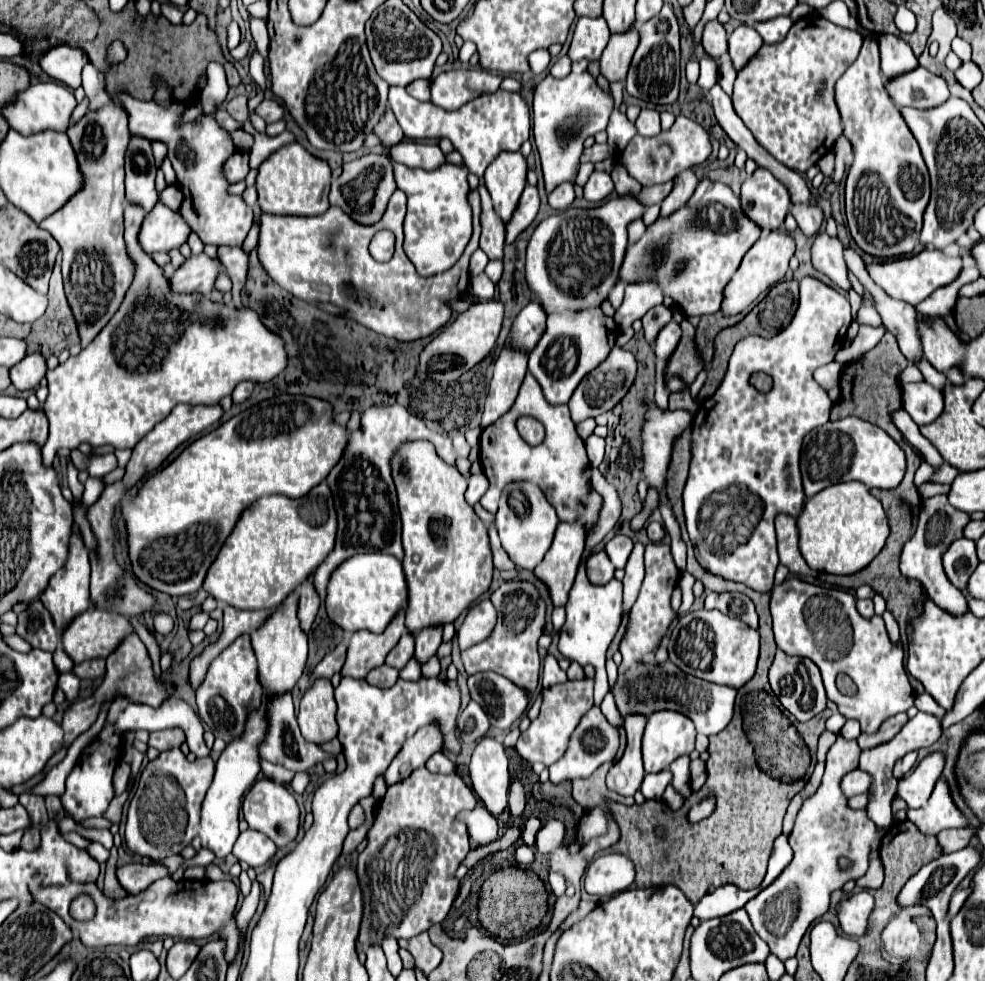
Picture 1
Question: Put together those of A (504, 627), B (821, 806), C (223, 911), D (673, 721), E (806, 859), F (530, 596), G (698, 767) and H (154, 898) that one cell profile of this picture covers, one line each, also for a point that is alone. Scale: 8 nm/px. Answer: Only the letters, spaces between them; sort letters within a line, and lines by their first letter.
A F
B E
C H
D
G

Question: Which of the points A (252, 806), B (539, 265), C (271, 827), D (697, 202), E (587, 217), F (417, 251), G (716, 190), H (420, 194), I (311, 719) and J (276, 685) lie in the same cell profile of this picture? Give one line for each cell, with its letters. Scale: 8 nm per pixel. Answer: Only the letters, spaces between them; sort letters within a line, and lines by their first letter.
A C
B E
D G
F H
I
J

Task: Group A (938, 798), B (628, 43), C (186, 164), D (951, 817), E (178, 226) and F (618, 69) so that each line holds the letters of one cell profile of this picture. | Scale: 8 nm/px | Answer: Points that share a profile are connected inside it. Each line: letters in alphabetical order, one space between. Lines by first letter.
A D
B F
C
E

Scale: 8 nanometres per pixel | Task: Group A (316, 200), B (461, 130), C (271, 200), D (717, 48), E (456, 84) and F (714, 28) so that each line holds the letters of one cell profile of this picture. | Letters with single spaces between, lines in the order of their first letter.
A C
B
D F
E

